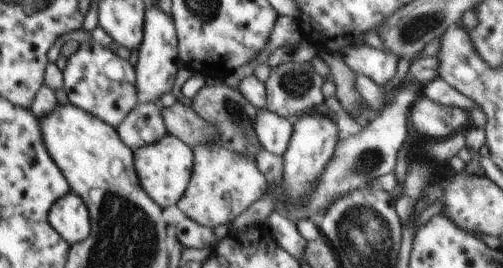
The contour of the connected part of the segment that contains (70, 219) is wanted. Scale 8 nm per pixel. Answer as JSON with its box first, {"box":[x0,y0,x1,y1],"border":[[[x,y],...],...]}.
{"box":[48,191,90,244],"border":[[[73,191],[57,200],[48,214],[51,226],[70,244],[85,240],[90,233],[90,212]]]}

